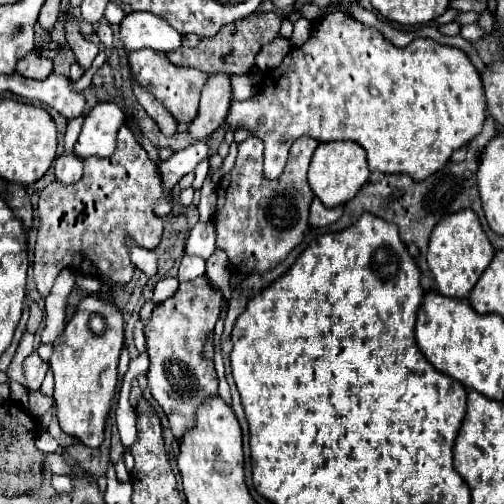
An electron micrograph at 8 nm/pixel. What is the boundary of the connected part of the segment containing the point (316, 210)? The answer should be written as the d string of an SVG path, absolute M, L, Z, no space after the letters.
M314 199L312 207L310 207L310 225L312 227L326 227L326 225L334 223L336 219L340 219L340 215L342 215L342 207L340 205L328 209L318 199Z

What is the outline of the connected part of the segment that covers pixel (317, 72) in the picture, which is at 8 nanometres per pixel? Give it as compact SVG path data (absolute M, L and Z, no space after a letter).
M334 11L334 13L328 13L326 17L322 17L316 25L314 25L314 31L310 35L310 39L302 45L302 47L294 47L286 59L274 69L270 71L264 79L262 79L262 85L260 85L260 91L258 95L254 95L252 99L248 101L232 101L230 105L230 113L226 117L226 123L228 127L236 127L236 129L250 129L256 137L260 137L264 141L264 177L268 179L276 179L284 165L286 165L286 159L288 159L288 151L290 151L290 145L302 137L302 135L308 135L308 137L314 137L318 141L338 141L338 139L350 139L350 141L356 141L358 145L362 145L368 153L368 167L370 171L380 171L380 173L404 173L404 175L410 175L414 181L422 181L426 179L428 175L434 175L438 171L442 171L442 167L448 163L448 159L452 157L452 153L460 147L464 147L468 141L472 141L480 131L482 131L482 123L486 119L486 97L484 97L484 89L482 89L482 81L480 81L480 73L476 71L476 67L472 65L472 61L468 59L468 55L456 47L448 47L448 45L440 45L432 39L414 39L408 47L404 49L398 49L394 47L376 27L370 27L370 25L364 25L360 21L354 21L350 15L342 13L342 11Z

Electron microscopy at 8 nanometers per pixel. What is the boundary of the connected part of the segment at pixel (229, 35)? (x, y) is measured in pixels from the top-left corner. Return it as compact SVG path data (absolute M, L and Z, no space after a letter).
M268 11L268 13L252 13L246 19L240 19L240 21L234 21L230 25L222 27L218 31L218 35L214 35L210 39L202 39L192 49L180 47L178 51L170 51L168 53L168 59L174 65L194 67L194 69L200 69L200 71L204 71L208 75L214 75L214 73L228 73L228 75L248 73L254 67L256 53L278 35L280 25L282 25L284 19L286 19L286 15L280 15L280 13L274 13L274 11Z

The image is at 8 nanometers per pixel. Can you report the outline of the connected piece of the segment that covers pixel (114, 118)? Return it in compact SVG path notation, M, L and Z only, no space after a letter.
M100 101L98 105L94 105L86 113L82 133L74 145L78 157L86 159L90 155L98 157L112 155L116 145L116 135L122 123L124 123L124 113L116 103Z

